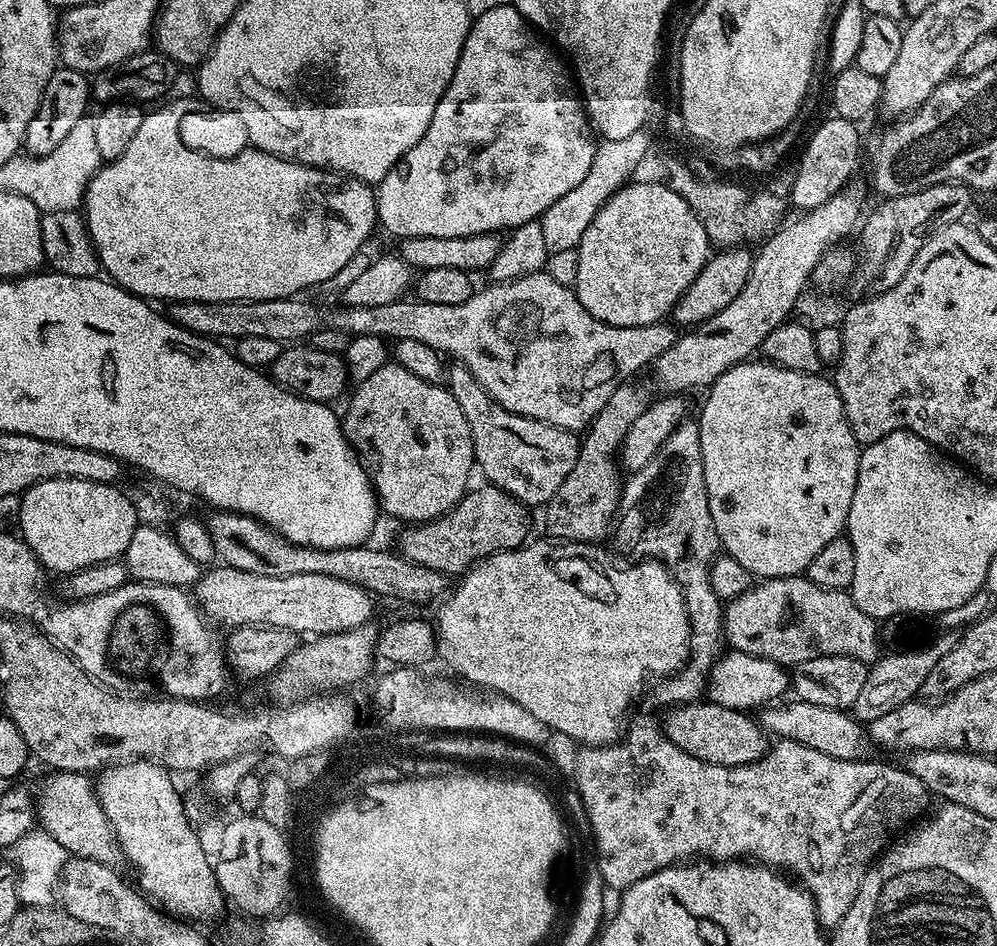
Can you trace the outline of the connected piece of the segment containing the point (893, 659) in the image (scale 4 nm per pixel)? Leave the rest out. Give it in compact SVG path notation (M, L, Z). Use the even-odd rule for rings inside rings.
M952 630L945 631L940 635L944 636L938 637L933 644L926 645L921 652L900 650L904 652L898 653L897 656L885 655L869 667L866 683L858 693L858 702L854 709L857 720L871 722L882 718L882 714L887 714L890 710L902 706L923 689L930 670L934 670L935 664L938 663L938 658L942 658L942 654L950 654L950 650L956 645L958 639L957 633Z

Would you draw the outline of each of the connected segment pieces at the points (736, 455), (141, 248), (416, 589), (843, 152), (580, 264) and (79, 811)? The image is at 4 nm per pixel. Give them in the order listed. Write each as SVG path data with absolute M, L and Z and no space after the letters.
M771 362L752 363L736 364L730 370L726 370L726 374L719 376L707 389L708 397L704 400L704 409L701 410L700 416L698 415L702 470L710 502L710 518L714 518L714 526L723 551L733 556L746 571L752 573L753 577L799 576L807 573L811 560L821 552L826 542L845 531L850 514L850 502L854 498L854 486L858 482L858 462L862 445L854 438L852 427L846 418L846 410L842 406L842 398L829 377L827 380L824 374L790 370Z
M180 100L174 101L173 104L168 103L164 102L153 107L156 109L145 115L138 134L134 134L130 146L126 146L122 158L109 160L101 166L92 175L92 181L84 191L82 215L94 250L100 259L100 267L113 284L125 288L127 292L133 292L136 296L143 296L149 302L157 302L156 300L230 302L231 300L269 300L287 296L296 298L305 288L314 286L314 282L326 282L326 278L334 278L334 274L338 274L338 270L342 270L342 266L346 266L346 262L350 262L350 258L354 258L354 254L358 254L358 250L369 243L368 235L371 234L372 227L375 229L378 224L376 193L363 180L356 180L353 176L342 176L338 172L326 172L322 168L311 168L308 164L298 163L297 160L284 160L280 156L251 146L237 157L225 160L204 156L184 146L182 138L179 137L181 119L190 110L189 105L184 105Z
M219 510L213 511L211 515L212 520L207 521L207 526L208 531L212 533L214 550L217 557L230 568L274 578L286 578L290 574L326 574L326 578L342 578L342 582L350 582L354 586L365 588L375 597L406 600L410 604L439 601L450 588L450 580L445 573L430 570L426 566L418 566L395 551L383 552L380 548L372 548L373 546L338 550L298 546L282 538L279 532L263 524L261 520L254 519L253 516Z
M830 116L813 134L802 156L796 180L794 176L791 183L790 200L800 210L817 208L845 189L860 156L860 132L857 128L855 121Z
M630 182L619 188L604 203L602 210L598 210L598 214L594 214L594 222L590 222L586 234L582 234L582 242L576 247L576 252L577 276L574 283L574 291L578 302L582 302L582 306L586 306L586 310L590 310L590 314L594 314L596 320L606 322L610 326L618 326L619 328L622 326L650 326L651 324L661 323L671 313L672 307L678 302L678 298L682 298L682 294L686 294L686 290L692 285L694 278L698 278L702 266L706 266L710 255L710 241L706 230L703 228L703 223L696 216L695 211L674 190L668 188L667 184L638 184Z
M53 771L51 775L35 801L39 827L48 832L50 838L57 839L58 844L68 851L69 857L119 865L122 860L120 843L96 797L93 781L83 772Z

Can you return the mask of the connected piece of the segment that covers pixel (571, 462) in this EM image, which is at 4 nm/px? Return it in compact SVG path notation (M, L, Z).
M459 362L447 369L446 387L454 402L458 402L462 414L466 414L476 455L474 464L478 472L488 479L485 481L491 487L510 494L519 504L547 505L554 498L558 486L566 482L566 474L574 470L581 437L565 428L506 410L506 406L494 402L494 398L486 394L478 378L474 378L474 374Z

